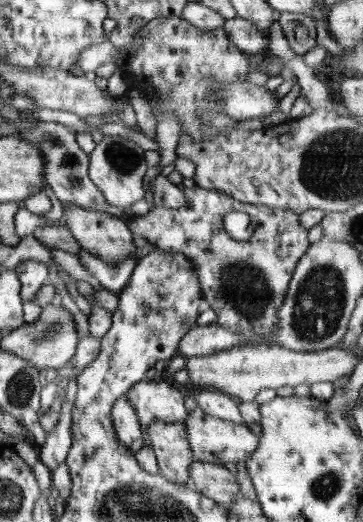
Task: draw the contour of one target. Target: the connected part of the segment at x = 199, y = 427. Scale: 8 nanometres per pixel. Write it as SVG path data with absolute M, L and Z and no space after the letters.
M185 397L187 418L184 420L186 436L191 446L194 461L214 463L217 465L228 462L244 462L257 449L259 437L250 431L246 424L238 424L208 416L198 405L195 397Z

